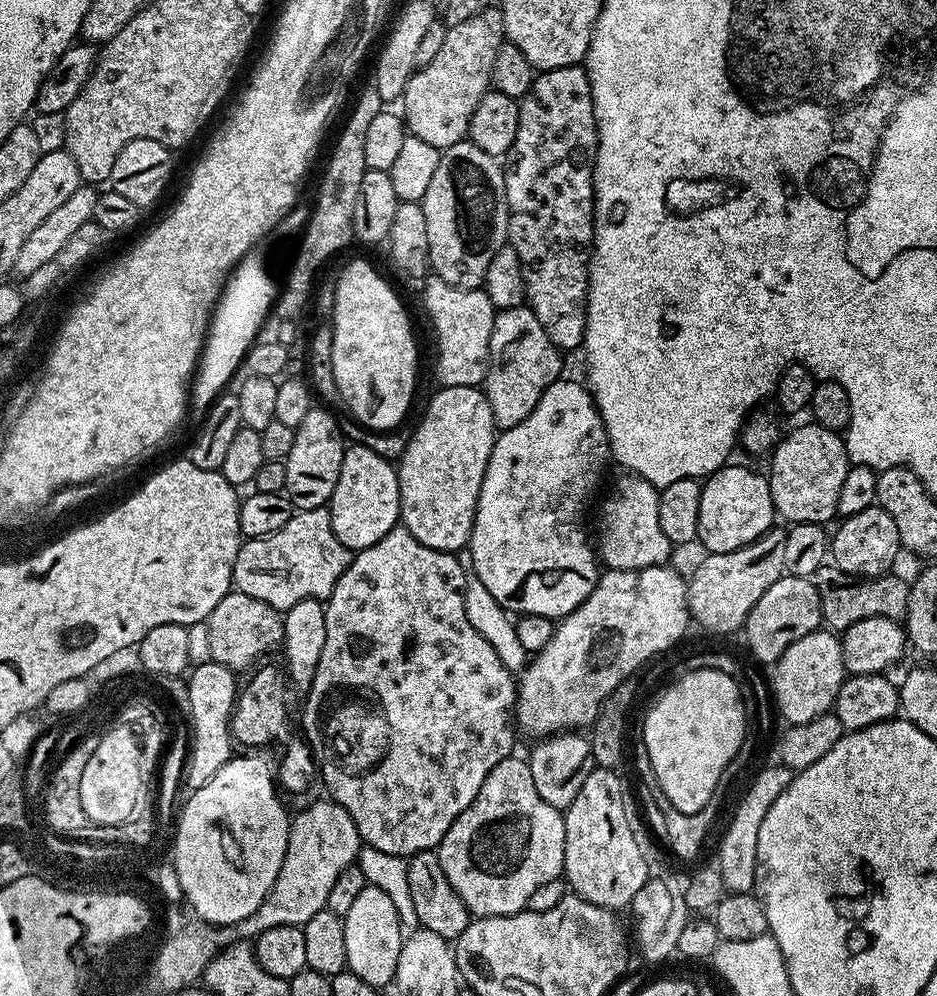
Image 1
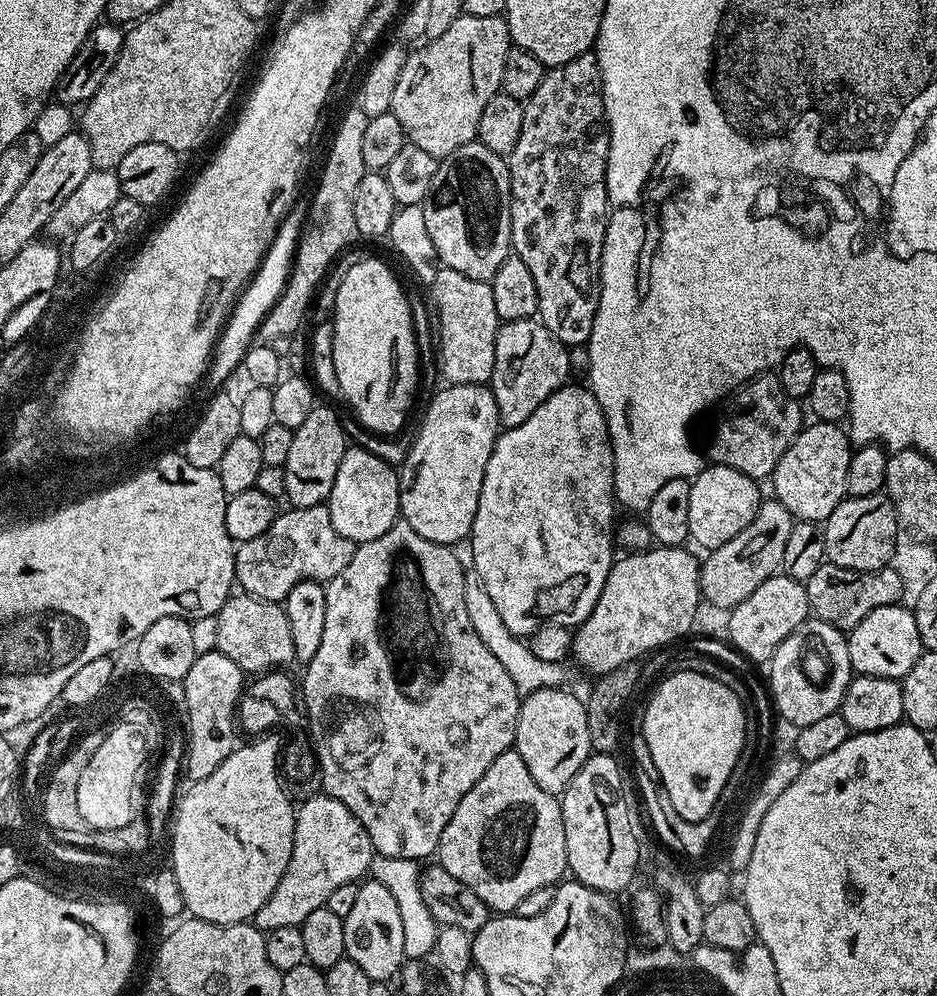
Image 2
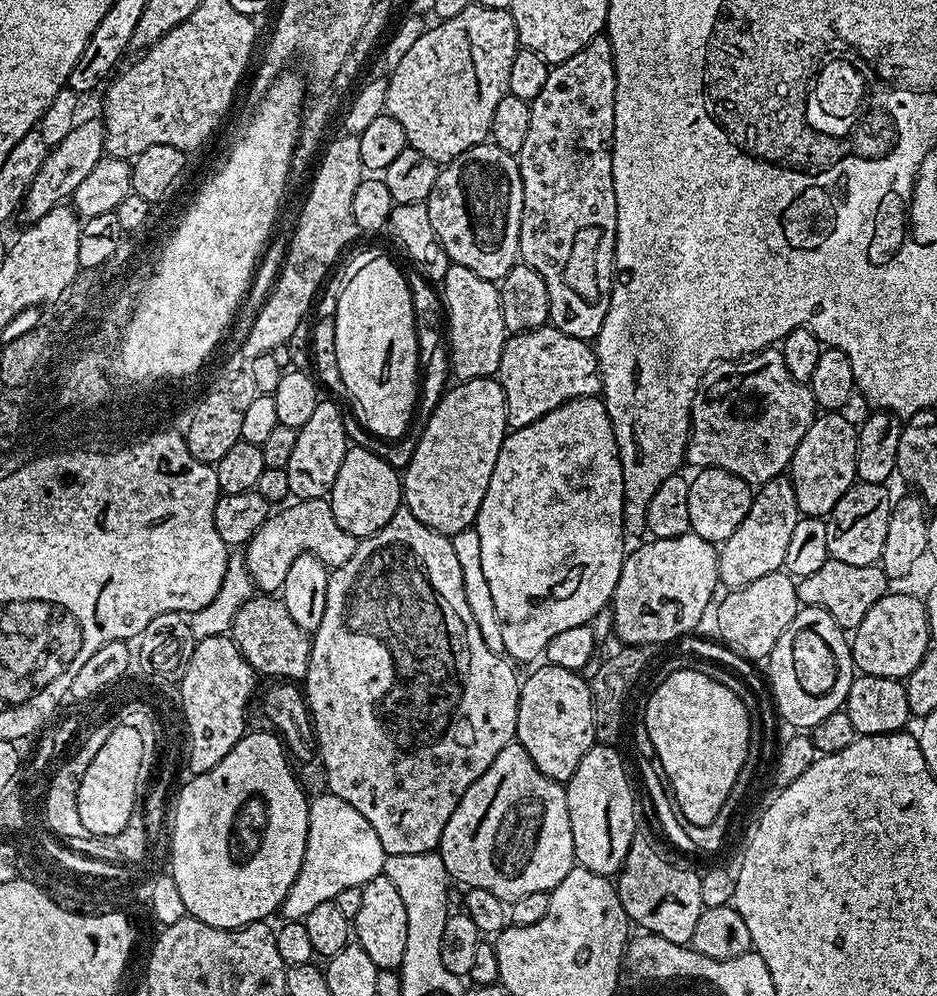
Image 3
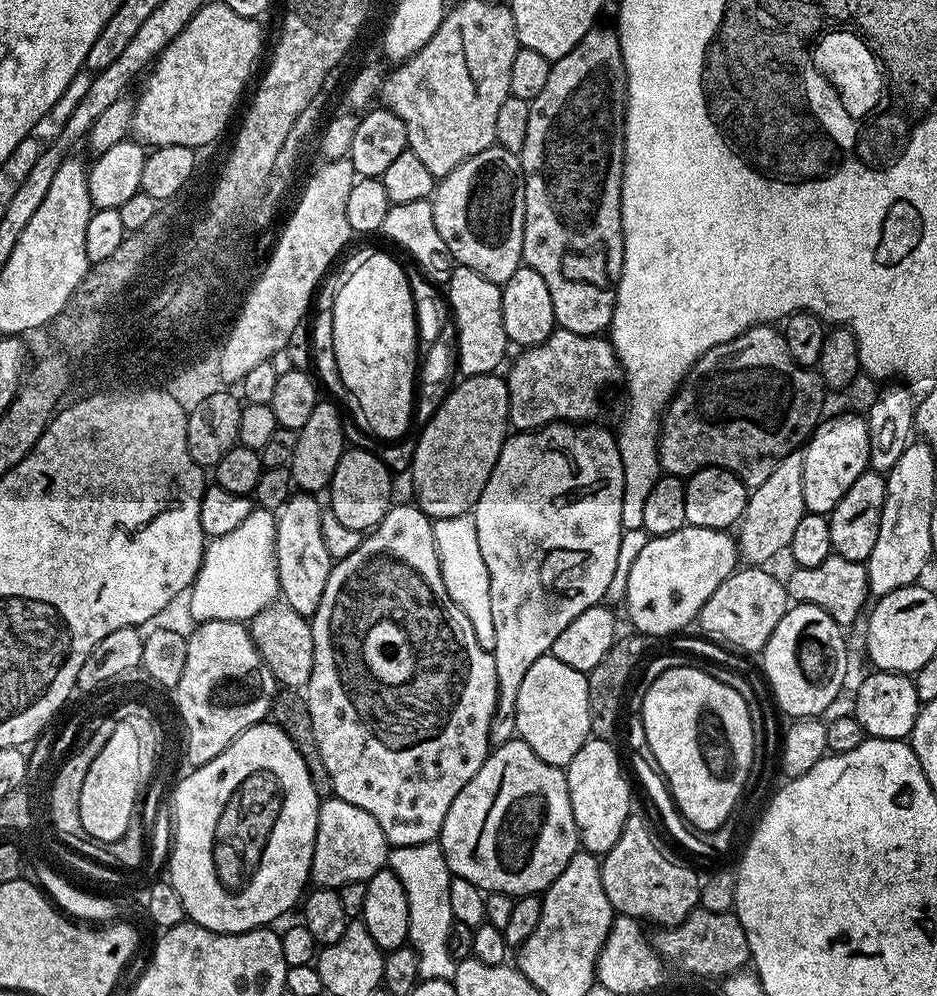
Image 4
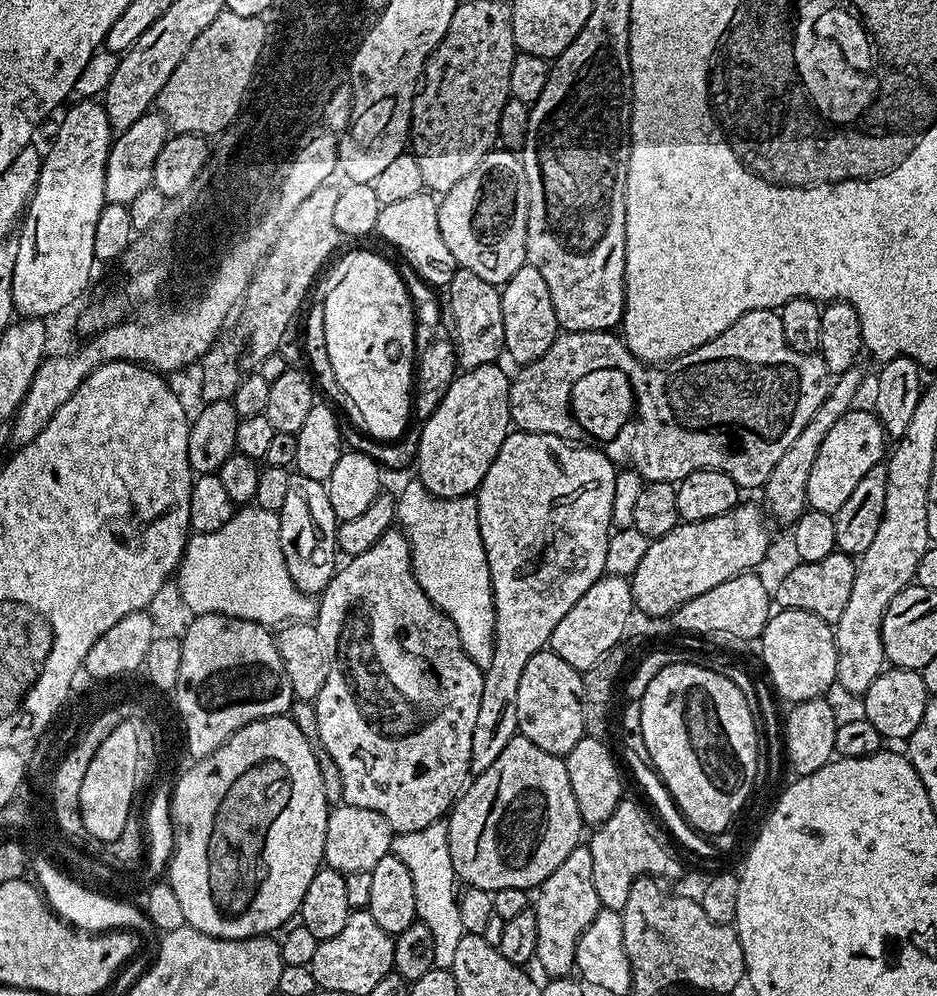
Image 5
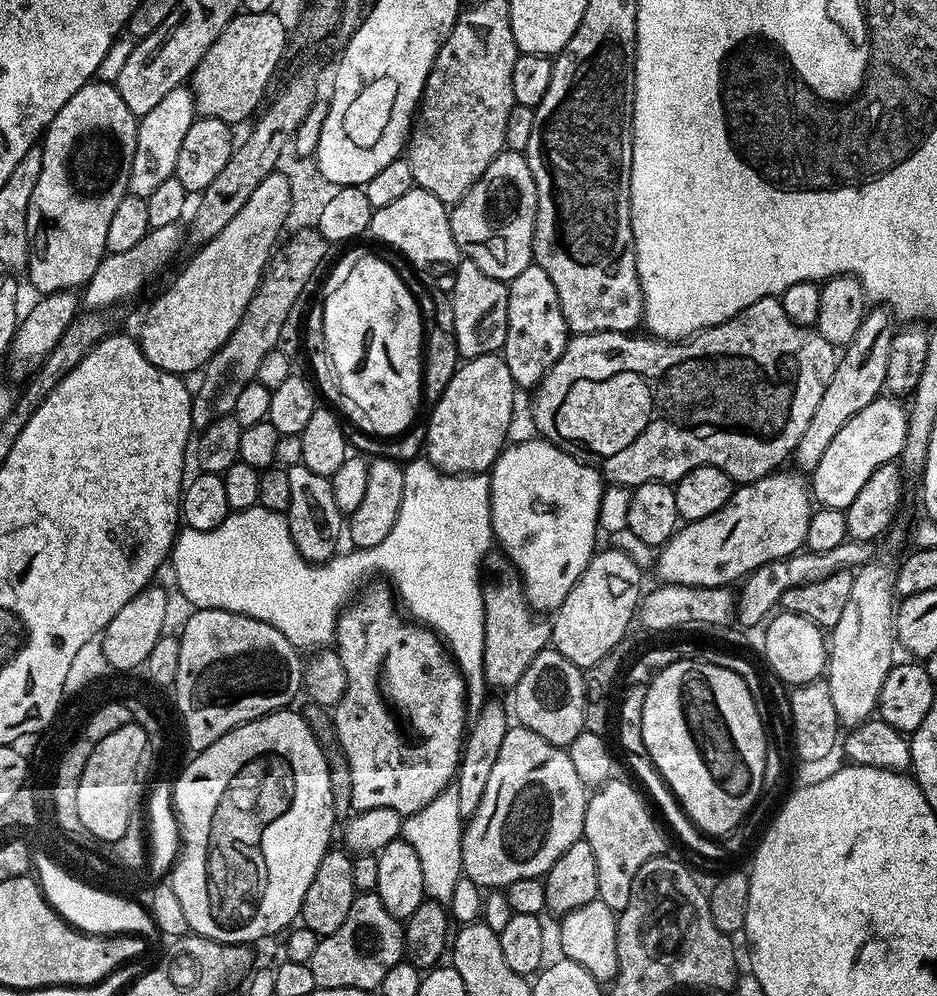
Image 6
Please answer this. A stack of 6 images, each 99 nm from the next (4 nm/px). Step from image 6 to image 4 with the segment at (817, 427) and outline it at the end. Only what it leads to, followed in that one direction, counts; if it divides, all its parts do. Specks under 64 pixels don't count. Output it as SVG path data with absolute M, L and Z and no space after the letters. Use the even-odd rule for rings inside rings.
M794 450L770 470L770 478L766 478L762 486L749 491L748 505L738 525L738 556L745 565L767 565L779 551L787 549L794 538L794 530L806 511L802 498L803 465L803 451Z

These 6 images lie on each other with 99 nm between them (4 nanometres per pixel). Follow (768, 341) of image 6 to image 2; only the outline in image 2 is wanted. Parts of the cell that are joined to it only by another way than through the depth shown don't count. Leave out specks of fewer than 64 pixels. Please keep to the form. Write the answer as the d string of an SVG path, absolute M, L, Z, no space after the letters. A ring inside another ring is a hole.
M539 319L506 320L501 323L496 331L490 387L504 428L513 428L526 422L526 418L530 418L530 414L534 414L534 410L538 410L538 406L550 398L550 394L569 383L568 371L572 368L572 360L568 352L566 345L558 342L558 338L554 338L554 334L550 334L550 330L546 330ZM761 374L743 385L724 406L724 413L717 418L712 441L708 444L707 455L711 463L730 466L757 482L763 481L763 476L764 479L771 477L782 454L786 454L801 428L805 427L806 412L801 401L786 395L775 375Z

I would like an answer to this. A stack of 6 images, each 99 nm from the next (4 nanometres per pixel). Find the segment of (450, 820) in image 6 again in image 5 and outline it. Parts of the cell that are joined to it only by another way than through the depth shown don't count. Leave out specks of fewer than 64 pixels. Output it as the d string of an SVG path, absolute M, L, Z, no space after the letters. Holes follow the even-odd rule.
M435 820L430 826L413 832L401 832L392 837L391 855L406 865L410 878L414 878L414 902L419 923L430 926L434 936L434 960L436 967L451 969L455 947L465 933L466 918L460 913L456 901L458 877L450 858L448 826L444 820Z

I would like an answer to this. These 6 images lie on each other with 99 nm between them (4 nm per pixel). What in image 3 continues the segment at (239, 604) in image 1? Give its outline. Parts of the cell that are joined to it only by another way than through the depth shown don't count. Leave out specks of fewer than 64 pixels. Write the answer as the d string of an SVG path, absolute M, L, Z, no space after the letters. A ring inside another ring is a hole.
M253 594L232 616L232 641L238 646L242 658L261 677L279 678L284 682L300 682L308 673L312 642L290 618L283 599L276 594Z

